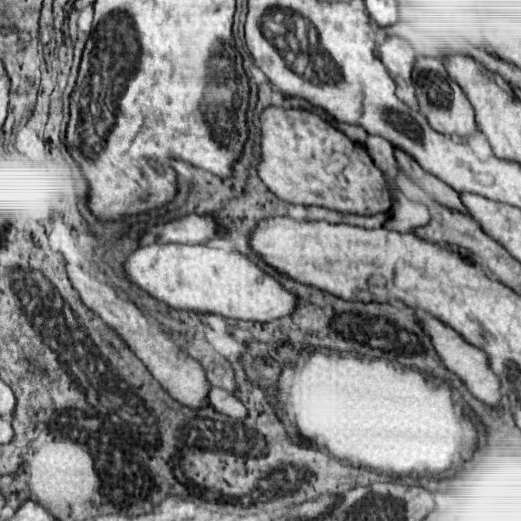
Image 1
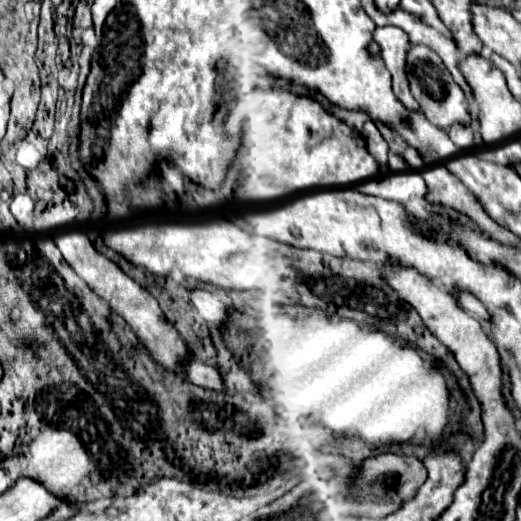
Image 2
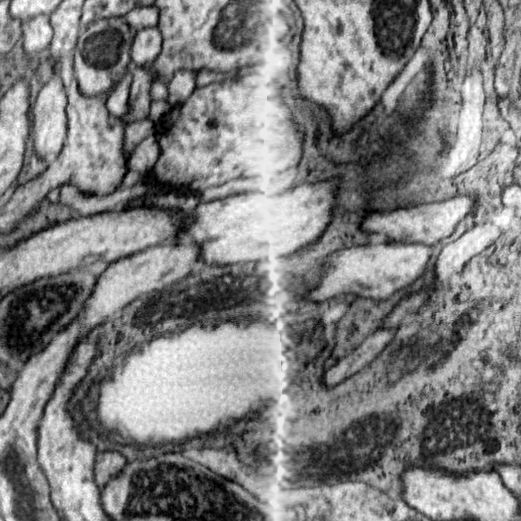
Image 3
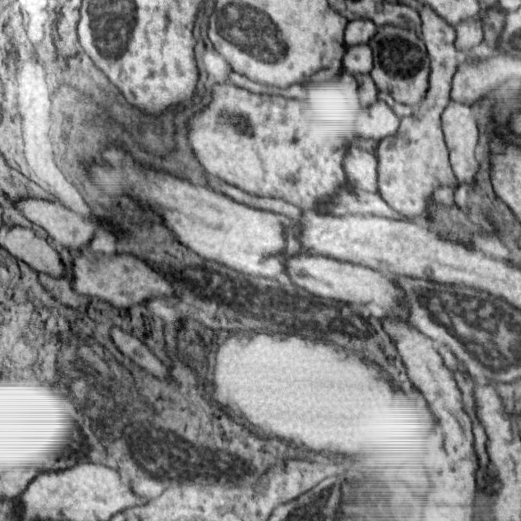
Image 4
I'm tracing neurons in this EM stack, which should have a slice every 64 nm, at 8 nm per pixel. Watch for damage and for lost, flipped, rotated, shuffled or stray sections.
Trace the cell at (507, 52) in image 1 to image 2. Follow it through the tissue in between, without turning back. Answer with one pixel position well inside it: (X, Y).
(499, 31)

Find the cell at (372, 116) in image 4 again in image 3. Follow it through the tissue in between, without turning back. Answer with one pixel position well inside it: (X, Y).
(117, 104)

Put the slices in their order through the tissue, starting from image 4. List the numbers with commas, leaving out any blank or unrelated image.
4, 3, 2, 1

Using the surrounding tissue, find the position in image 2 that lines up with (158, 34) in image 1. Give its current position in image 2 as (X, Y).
(159, 36)

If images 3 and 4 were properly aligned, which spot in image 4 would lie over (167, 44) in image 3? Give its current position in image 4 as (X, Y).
(340, 59)

